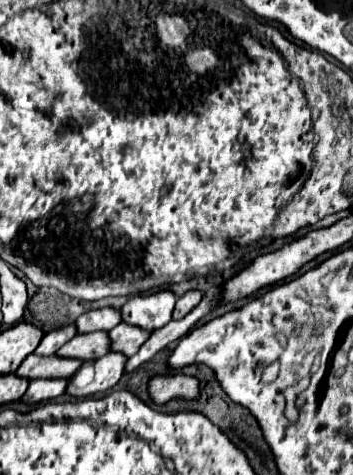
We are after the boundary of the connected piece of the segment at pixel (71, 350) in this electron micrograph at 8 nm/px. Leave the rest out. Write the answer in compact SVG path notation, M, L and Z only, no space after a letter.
M91 331L91 333L79 333L71 341L67 341L57 355L63 357L79 357L83 361L99 359L105 353L111 351L111 339L107 331Z

